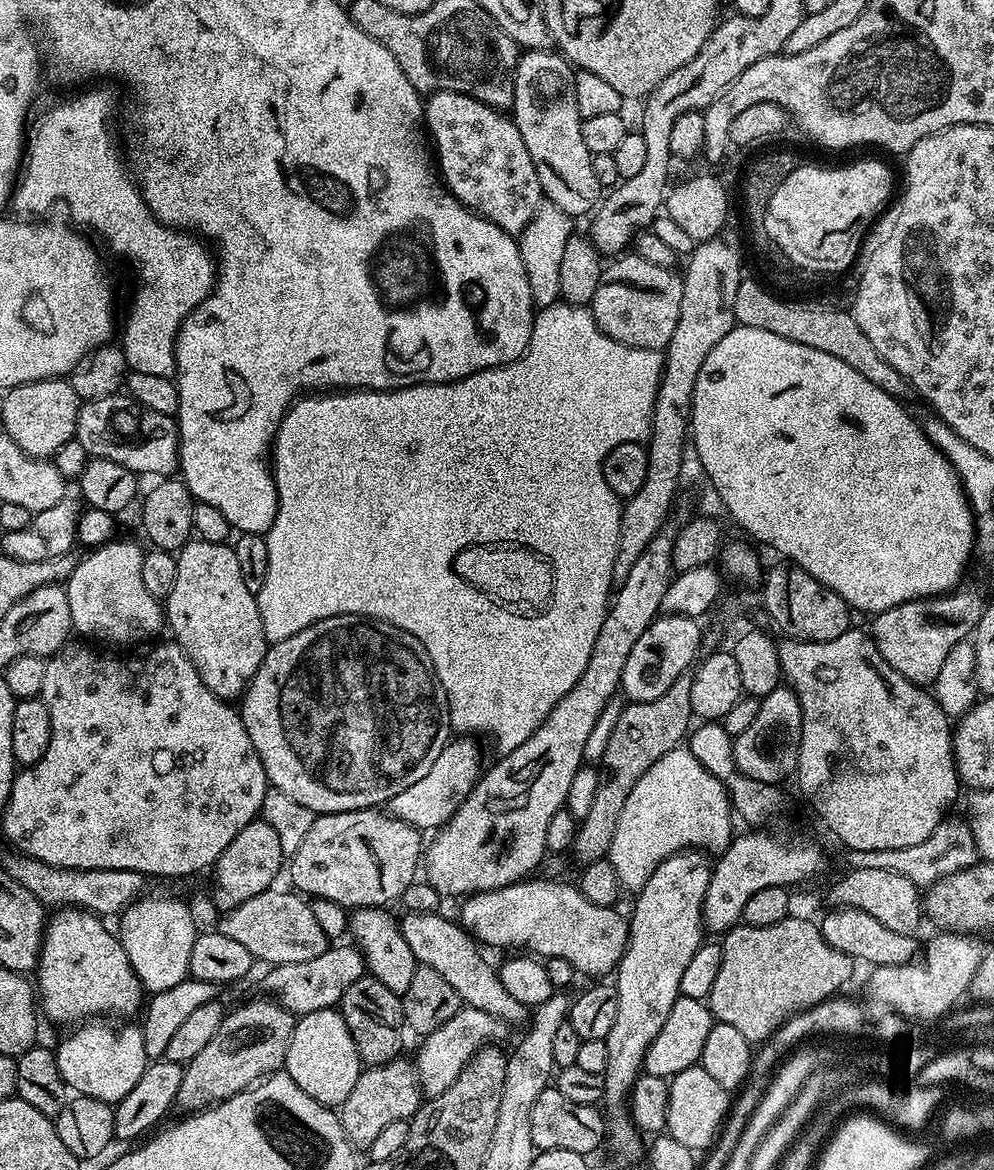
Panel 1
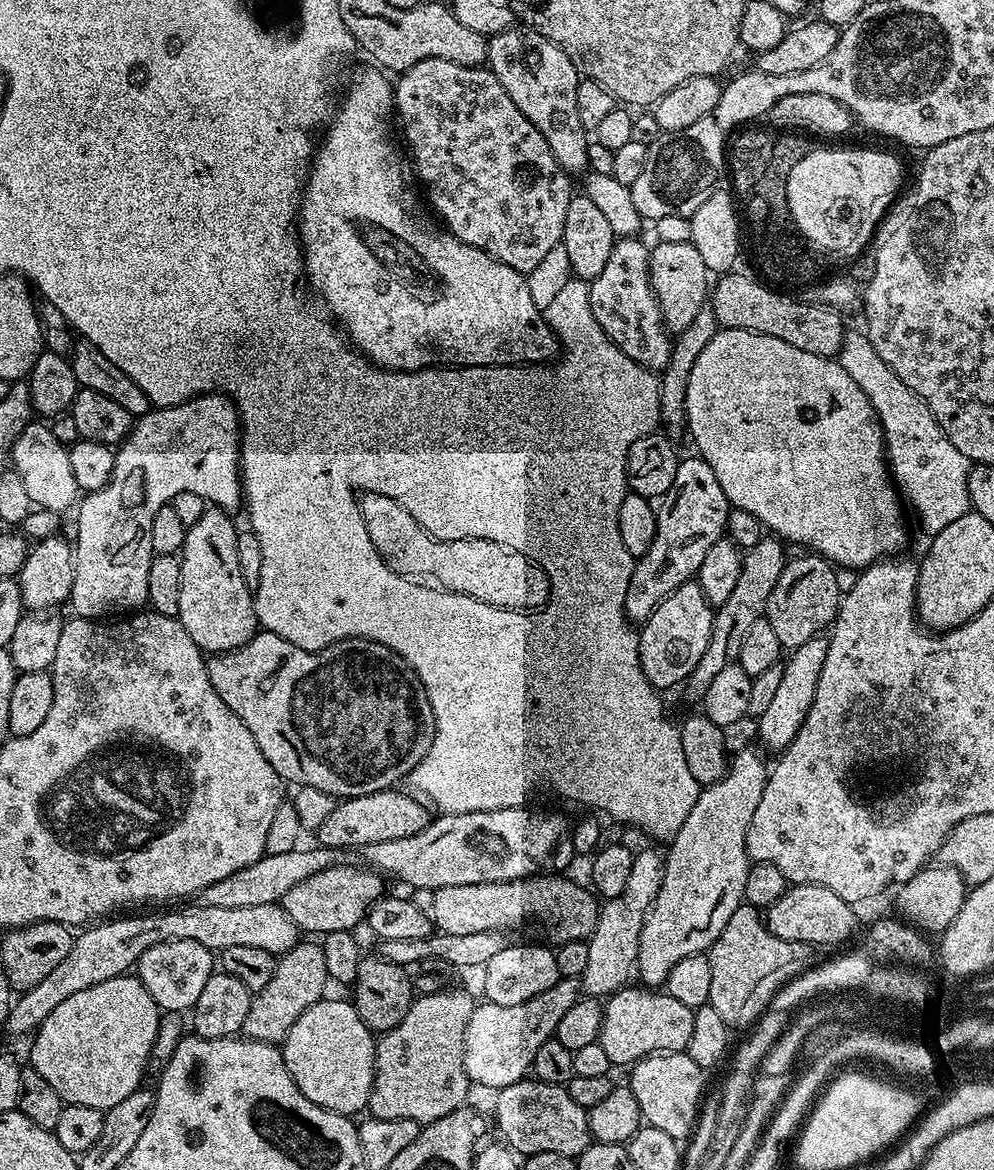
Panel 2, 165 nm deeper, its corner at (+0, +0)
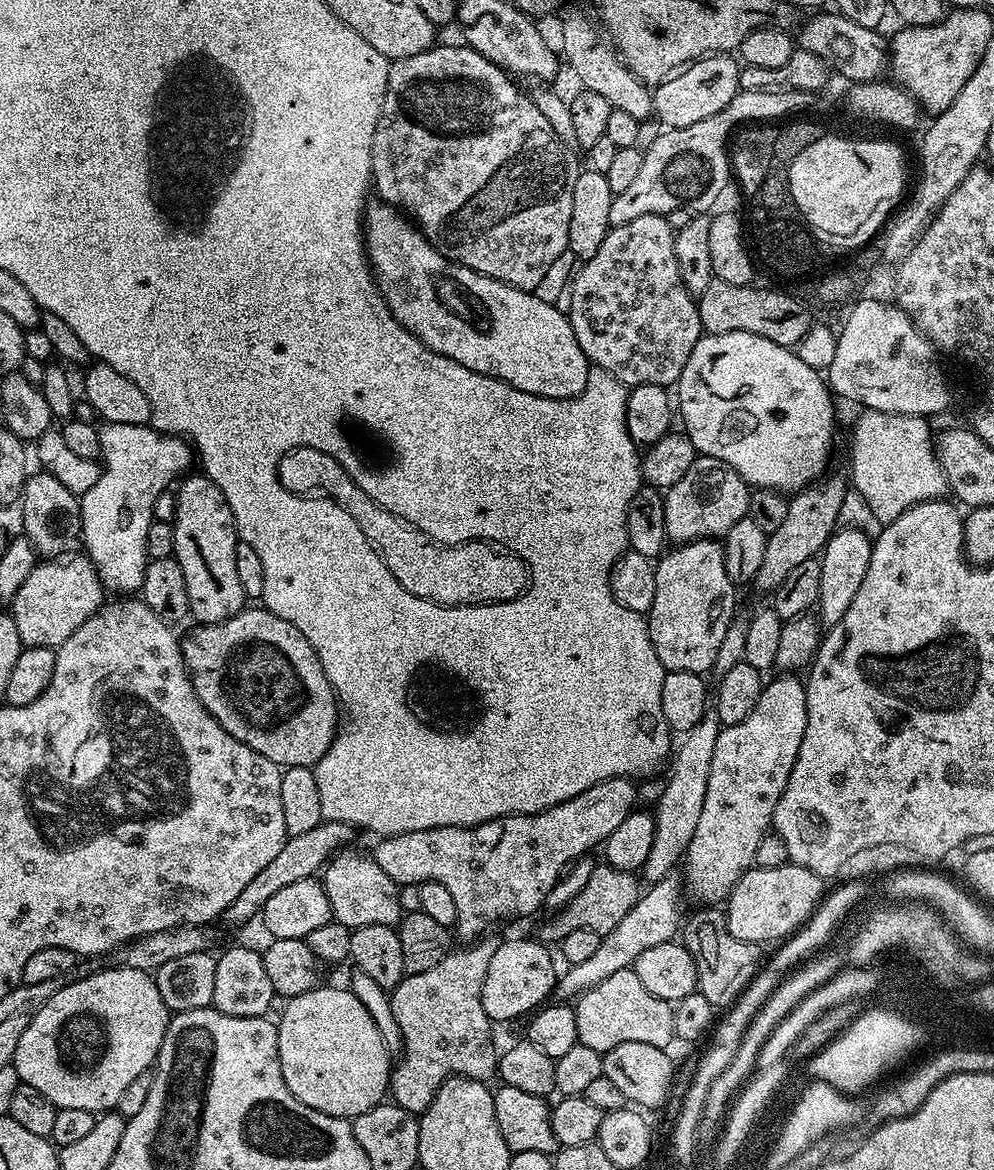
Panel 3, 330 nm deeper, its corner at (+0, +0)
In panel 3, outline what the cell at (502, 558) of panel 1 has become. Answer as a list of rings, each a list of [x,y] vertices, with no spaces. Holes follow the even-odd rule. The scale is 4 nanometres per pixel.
[[[292,448],[280,459],[276,467],[278,478],[286,490],[297,494],[312,494],[316,487],[320,487],[325,497],[331,498],[337,504],[341,504],[354,518],[358,530],[366,534],[366,538],[376,549],[376,552],[386,562],[390,574],[398,578],[398,582],[410,594],[418,598],[428,600],[431,604],[442,604],[445,606],[459,606],[462,604],[500,604],[503,600],[516,600],[523,596],[526,588],[522,583],[512,584],[508,587],[508,580],[529,579],[528,565],[516,555],[501,545],[492,543],[491,540],[467,540],[465,544],[439,544],[430,539],[420,528],[416,528],[410,522],[406,522],[400,516],[395,516],[386,511],[370,494],[366,494],[364,488],[358,487],[348,476],[348,471],[337,462],[333,456],[322,450],[313,448]]]

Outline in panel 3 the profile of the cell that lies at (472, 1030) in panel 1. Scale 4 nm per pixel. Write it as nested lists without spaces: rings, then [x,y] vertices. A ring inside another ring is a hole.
[[[676,874],[645,887],[638,902],[634,902],[630,914],[626,914],[626,918],[622,918],[622,922],[618,922],[618,926],[610,930],[610,934],[600,937],[598,951],[591,958],[585,958],[583,962],[567,965],[559,973],[554,989],[555,995],[564,1002],[579,998],[586,990],[598,986],[598,982],[610,978],[610,974],[618,974],[618,970],[633,967],[642,950],[650,950],[650,946],[662,946],[662,942],[676,940],[682,928],[680,896],[682,900],[682,880]]]

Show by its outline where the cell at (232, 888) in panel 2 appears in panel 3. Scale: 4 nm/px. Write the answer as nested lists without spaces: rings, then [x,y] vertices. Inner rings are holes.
[[[615,776],[590,786],[590,790],[582,790],[582,794],[566,802],[558,802],[544,812],[533,812],[530,816],[513,814],[463,828],[446,826],[386,836],[375,841],[376,849],[371,849],[370,855],[398,886],[422,885],[426,882],[438,882],[446,886],[446,890],[450,890],[450,898],[454,898],[455,937],[464,944],[475,943],[489,930],[495,929],[492,927],[500,919],[512,920],[515,916],[528,916],[540,907],[543,909],[550,890],[554,890],[560,880],[561,867],[566,861],[577,861],[589,855],[593,851],[591,848],[599,849],[604,840],[610,838],[615,828],[637,807],[636,784],[635,779]]]

